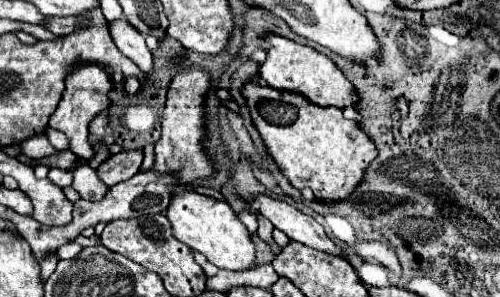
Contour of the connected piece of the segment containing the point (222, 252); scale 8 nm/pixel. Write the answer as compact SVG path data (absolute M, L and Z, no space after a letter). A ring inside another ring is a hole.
M173 192L165 216L171 222L173 236L185 242L189 248L201 252L217 268L225 268L225 270L251 268L255 260L255 246L249 238L247 228L241 224L241 220L225 200L203 196L197 192L183 192L183 194Z

